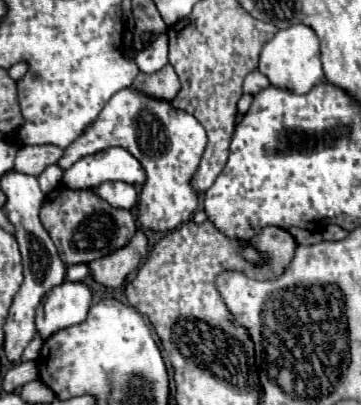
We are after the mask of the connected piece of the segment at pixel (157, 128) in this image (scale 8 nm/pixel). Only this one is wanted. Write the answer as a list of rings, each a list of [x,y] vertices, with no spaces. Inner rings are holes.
[[[133,87],[115,93],[103,107],[99,117],[87,125],[87,133],[77,137],[59,159],[61,169],[69,169],[75,161],[99,153],[107,147],[123,147],[135,155],[147,171],[147,181],[139,195],[139,221],[145,229],[173,231],[191,221],[197,209],[197,193],[191,187],[201,155],[207,145],[203,125],[187,111],[175,109],[169,101],[147,97]]]

